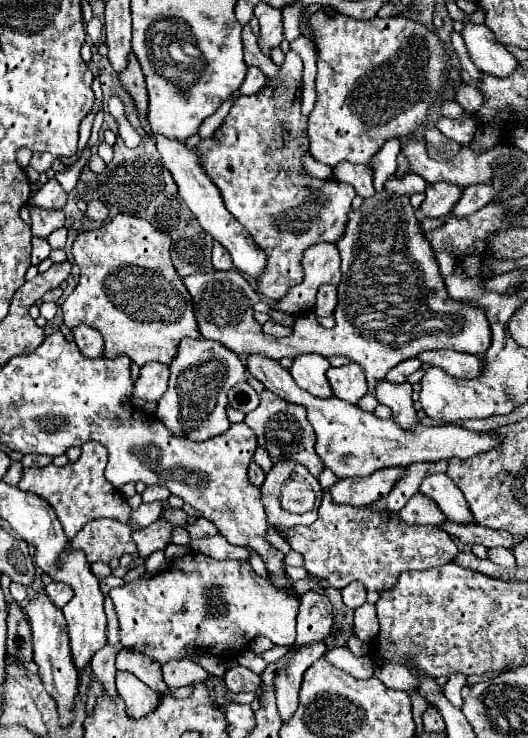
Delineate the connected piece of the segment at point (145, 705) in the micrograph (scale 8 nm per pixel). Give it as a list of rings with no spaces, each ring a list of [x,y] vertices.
[[[118,671],[116,687],[118,687],[118,695],[122,697],[122,701],[126,705],[128,717],[142,719],[148,713],[156,711],[160,695],[156,691],[152,691],[148,685],[144,685],[140,679],[136,679],[132,673]]]

